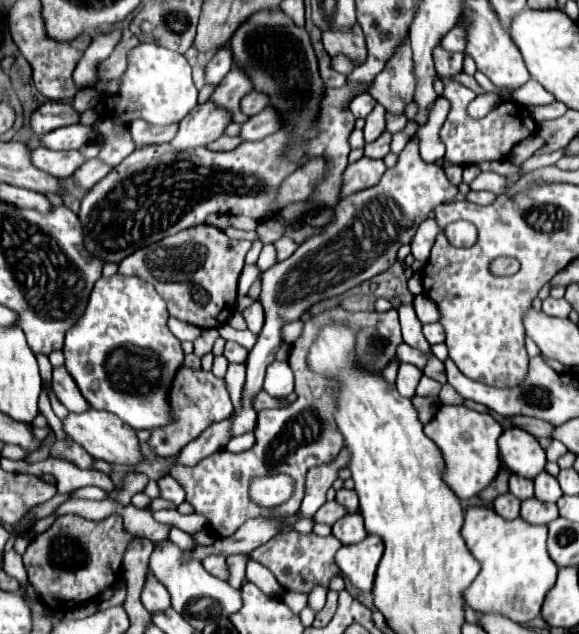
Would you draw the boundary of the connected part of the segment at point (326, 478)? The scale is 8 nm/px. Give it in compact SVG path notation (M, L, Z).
M343 448L337 458L323 466L315 466L307 472L305 478L305 498L301 504L301 514L303 516L313 516L321 504L325 504L325 492L331 488L331 484L337 480L339 470L349 466L349 450Z

